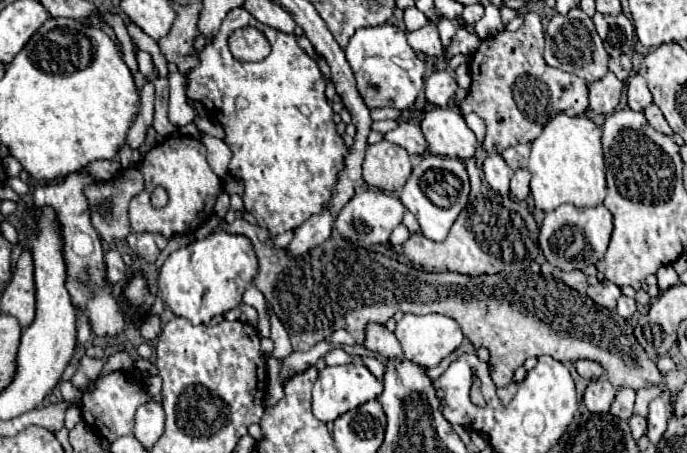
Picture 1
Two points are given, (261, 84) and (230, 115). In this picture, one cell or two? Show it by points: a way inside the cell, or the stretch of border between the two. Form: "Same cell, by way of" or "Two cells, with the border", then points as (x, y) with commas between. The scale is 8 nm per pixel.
Same cell, by way of (245, 116)

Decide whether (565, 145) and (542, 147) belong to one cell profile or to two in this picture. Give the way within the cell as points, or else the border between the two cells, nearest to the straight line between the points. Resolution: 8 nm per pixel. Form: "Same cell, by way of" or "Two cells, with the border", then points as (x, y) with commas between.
Same cell, by way of (553, 151)

